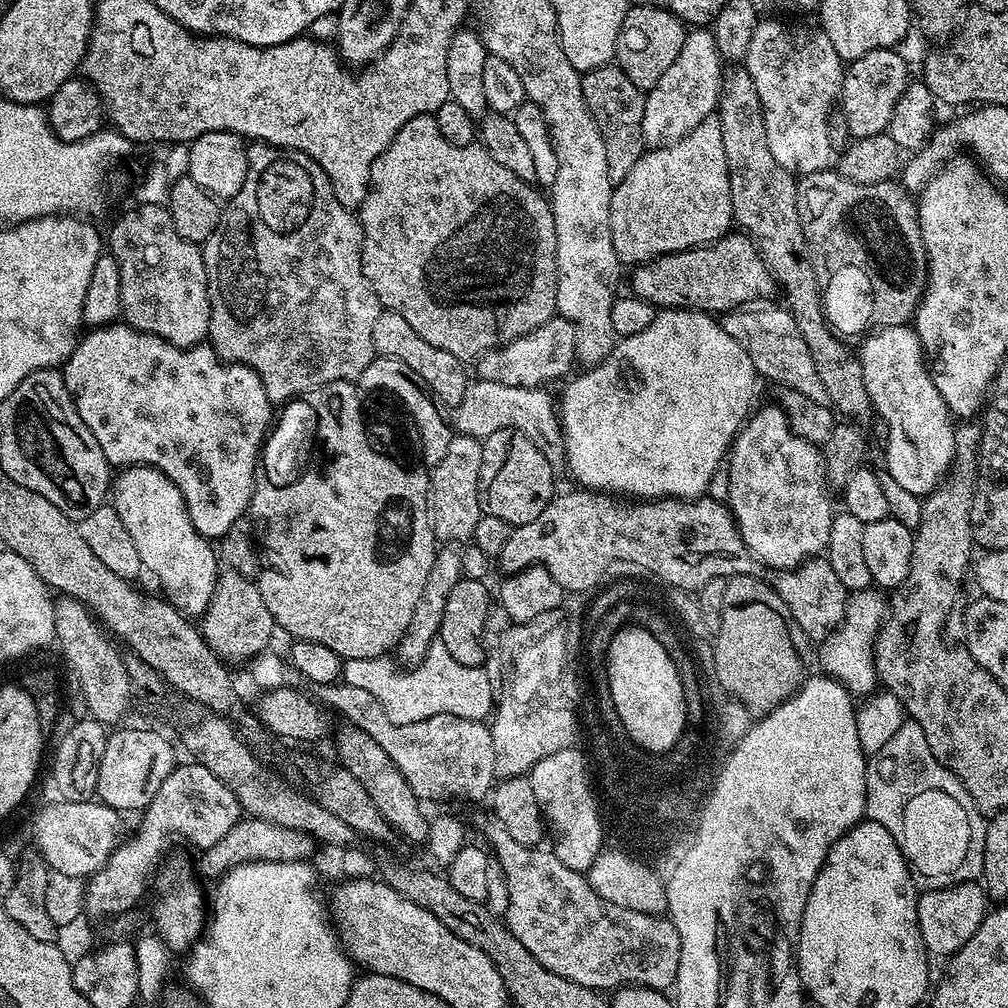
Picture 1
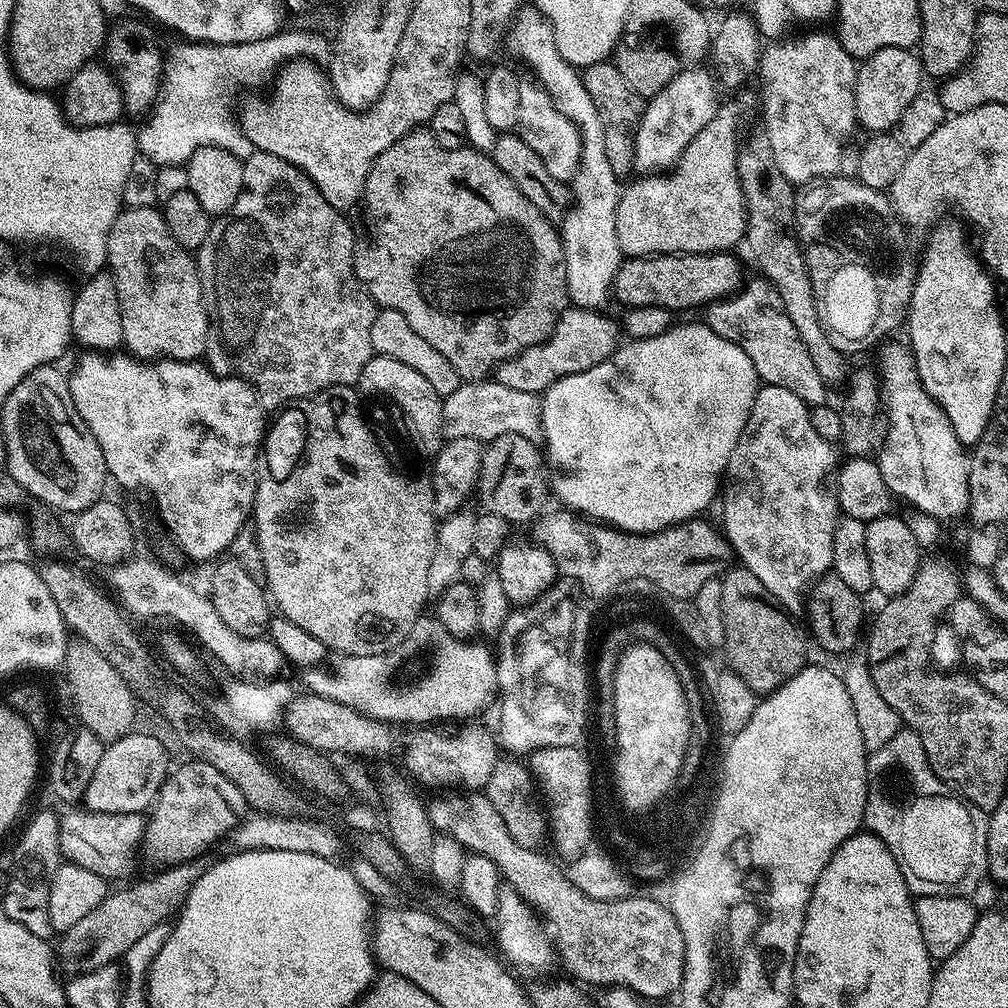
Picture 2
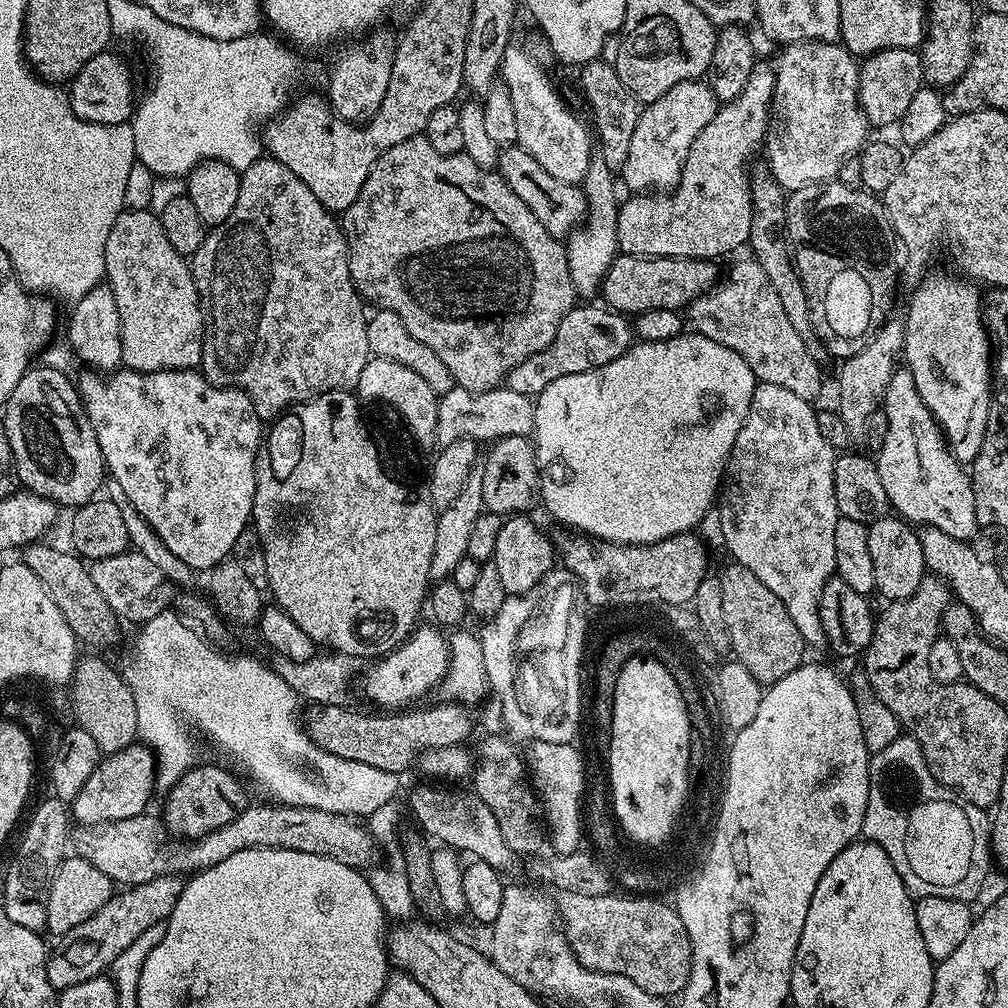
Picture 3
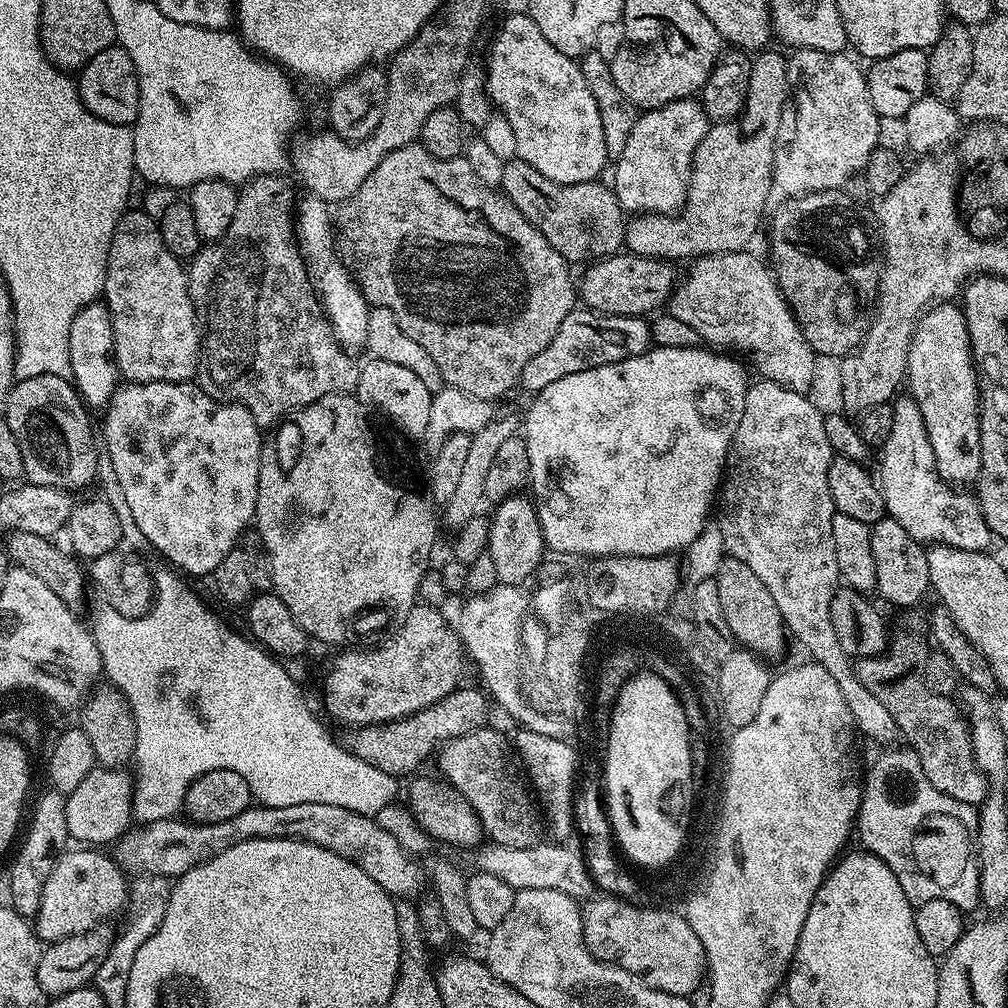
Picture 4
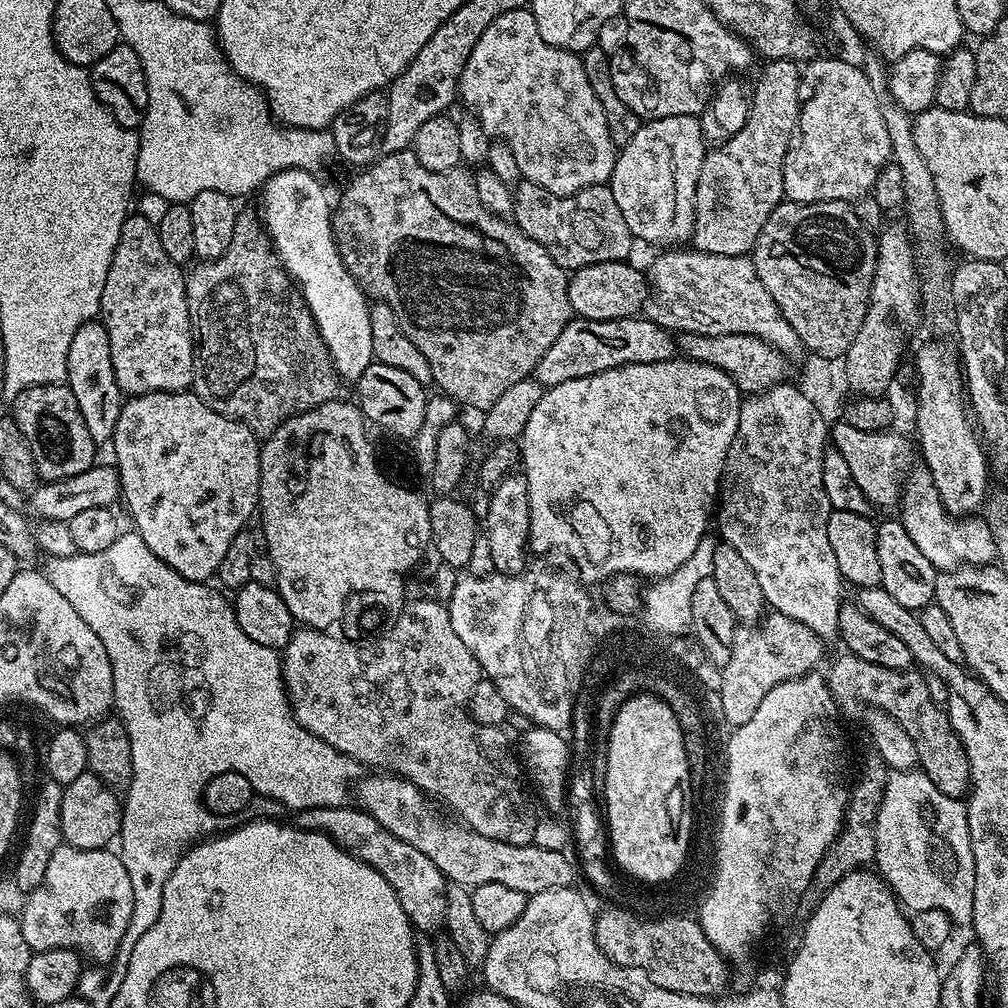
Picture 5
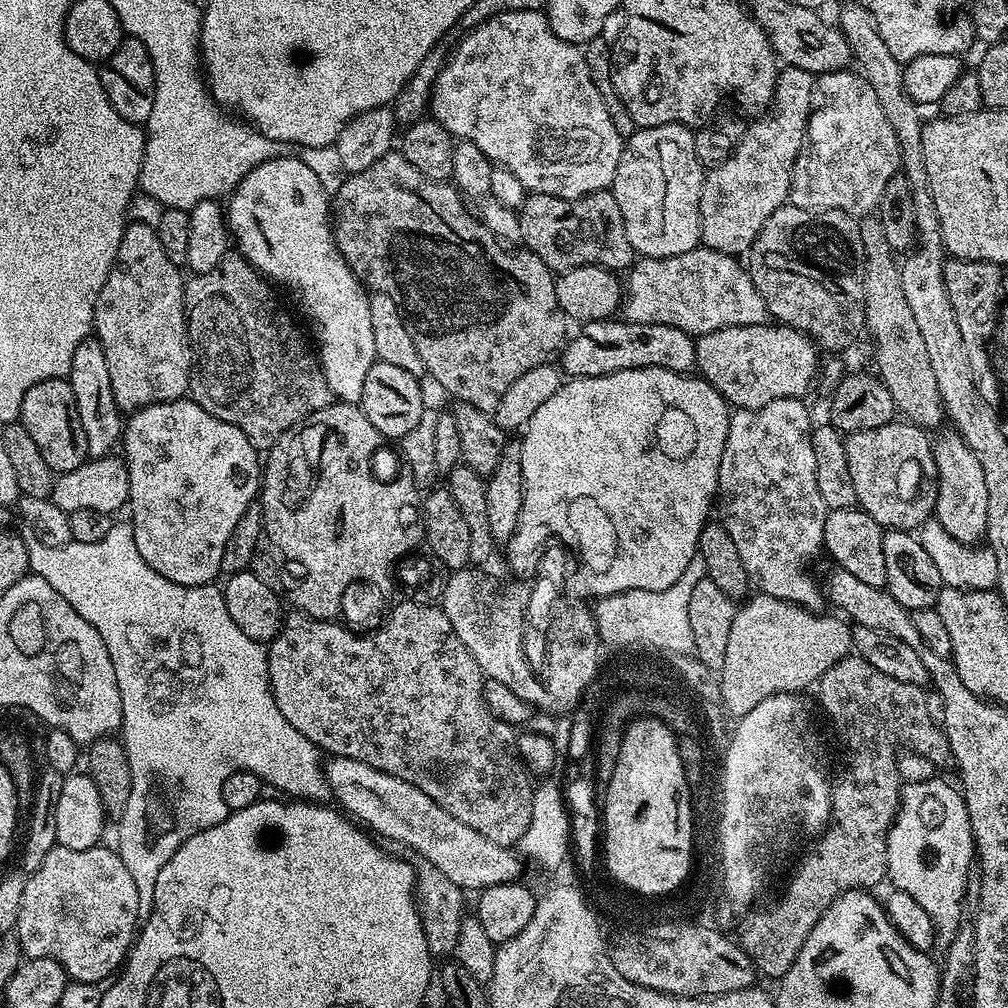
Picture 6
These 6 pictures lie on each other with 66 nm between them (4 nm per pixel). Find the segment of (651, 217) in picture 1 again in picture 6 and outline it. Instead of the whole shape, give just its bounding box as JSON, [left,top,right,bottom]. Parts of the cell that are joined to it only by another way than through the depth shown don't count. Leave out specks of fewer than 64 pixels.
[700,67,813,254]

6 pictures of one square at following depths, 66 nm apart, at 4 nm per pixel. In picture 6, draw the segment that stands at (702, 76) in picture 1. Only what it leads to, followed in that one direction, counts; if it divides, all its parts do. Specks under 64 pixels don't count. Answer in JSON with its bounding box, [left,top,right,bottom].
[611,124,706,258]

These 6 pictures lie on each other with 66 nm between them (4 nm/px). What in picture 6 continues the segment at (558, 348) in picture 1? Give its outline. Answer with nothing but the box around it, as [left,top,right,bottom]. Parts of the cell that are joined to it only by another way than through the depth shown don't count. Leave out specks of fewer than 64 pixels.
[563,318,696,377]

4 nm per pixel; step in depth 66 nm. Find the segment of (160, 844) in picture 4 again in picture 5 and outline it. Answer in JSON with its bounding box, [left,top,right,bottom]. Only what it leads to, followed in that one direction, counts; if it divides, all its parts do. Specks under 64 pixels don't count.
[294,806,449,934]

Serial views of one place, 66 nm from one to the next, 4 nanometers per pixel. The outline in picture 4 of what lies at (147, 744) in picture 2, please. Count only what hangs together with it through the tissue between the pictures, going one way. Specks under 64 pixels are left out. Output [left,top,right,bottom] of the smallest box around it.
[66,768,134,846]

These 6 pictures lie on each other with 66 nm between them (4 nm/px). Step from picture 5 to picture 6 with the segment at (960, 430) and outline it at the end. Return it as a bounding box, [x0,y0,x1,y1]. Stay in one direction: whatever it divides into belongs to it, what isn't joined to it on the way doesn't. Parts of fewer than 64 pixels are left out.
[930,430,988,546]

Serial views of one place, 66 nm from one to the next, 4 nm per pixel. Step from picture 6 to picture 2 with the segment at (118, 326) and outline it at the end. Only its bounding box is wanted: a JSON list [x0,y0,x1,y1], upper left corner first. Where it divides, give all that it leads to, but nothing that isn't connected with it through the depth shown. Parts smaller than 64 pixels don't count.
[107,207,208,360]

